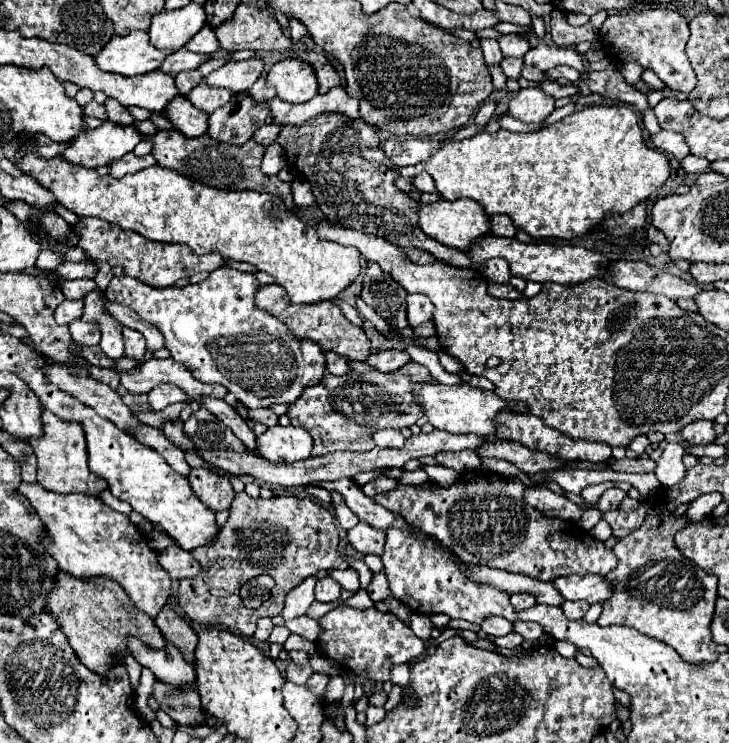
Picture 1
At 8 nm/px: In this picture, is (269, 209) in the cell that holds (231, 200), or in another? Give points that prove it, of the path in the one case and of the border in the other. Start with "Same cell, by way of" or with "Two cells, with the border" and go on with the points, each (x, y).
Same cell, by way of (240, 203), (252, 203), (265, 213)

